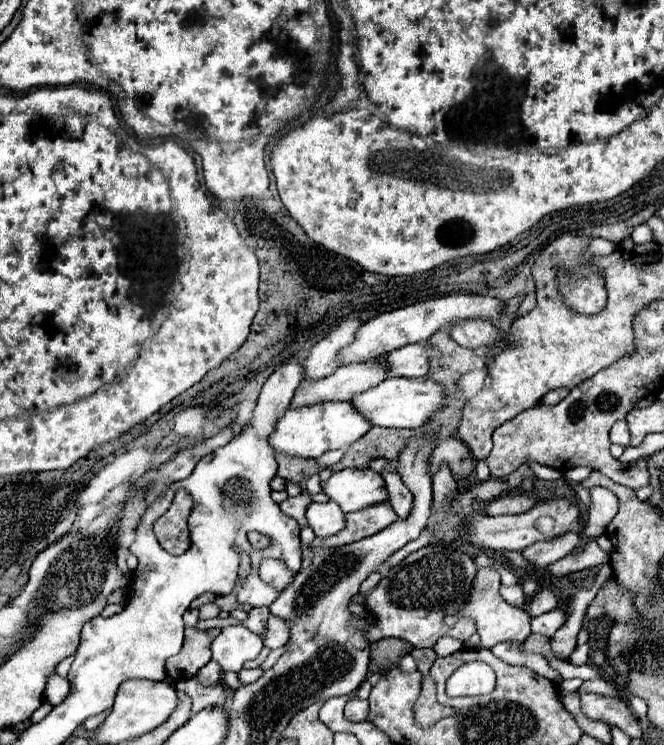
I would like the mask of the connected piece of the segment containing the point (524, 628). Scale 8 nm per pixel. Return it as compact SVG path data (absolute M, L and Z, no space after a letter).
M494 566L478 568L468 598L464 600L464 604L460 606L456 614L446 616L446 624L452 626L460 618L472 618L476 626L480 628L478 634L480 634L481 644L487 649L492 648L498 642L524 642L530 636L530 614L506 604L498 590L500 590L500 572Z

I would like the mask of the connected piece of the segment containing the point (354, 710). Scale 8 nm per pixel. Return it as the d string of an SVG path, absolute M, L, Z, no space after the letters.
M350 698L346 708L344 708L344 718L350 722L362 722L366 720L368 714L368 700L358 700L358 698Z

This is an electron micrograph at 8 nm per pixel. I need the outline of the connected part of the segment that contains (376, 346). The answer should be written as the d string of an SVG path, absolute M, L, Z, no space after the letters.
M450 294L450 296L440 296L440 298L430 298L412 306L396 308L392 312L380 314L370 318L356 334L356 340L344 348L340 354L340 364L350 364L350 362L364 362L376 356L382 356L386 352L392 352L396 348L402 348L406 344L414 342L424 342L428 340L434 332L448 328L450 324L466 318L496 318L500 314L502 302L490 296L476 296L476 294Z

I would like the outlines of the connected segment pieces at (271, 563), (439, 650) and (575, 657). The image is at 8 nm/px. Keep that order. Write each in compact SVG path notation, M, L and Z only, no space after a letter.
M264 560L260 564L260 578L268 584L272 584L276 590L284 590L292 578L294 578L294 572L290 572L280 560Z
M451 637L440 638L435 646L434 651L438 657L446 657L463 648L463 643Z
M588 644L576 648L576 650L572 652L572 656L570 656L570 662L572 662L574 666L582 666L582 664L586 664L586 662L588 662L588 652L590 652Z

